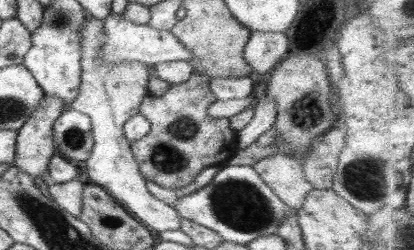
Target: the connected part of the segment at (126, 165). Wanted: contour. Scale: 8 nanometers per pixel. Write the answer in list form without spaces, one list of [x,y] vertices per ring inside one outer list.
[[[87,18],[87,25],[81,32],[83,37],[81,63],[81,84],[79,95],[68,105],[68,109],[80,111],[91,119],[94,140],[90,157],[86,160],[86,171],[92,183],[103,187],[128,213],[154,234],[161,231],[180,229],[181,215],[174,206],[156,198],[146,187],[145,177],[139,170],[138,162],[130,149],[123,125],[140,111],[142,99],[147,91],[148,65],[138,61],[124,61],[118,65],[106,65],[98,59],[98,50],[102,46],[103,21]]]

